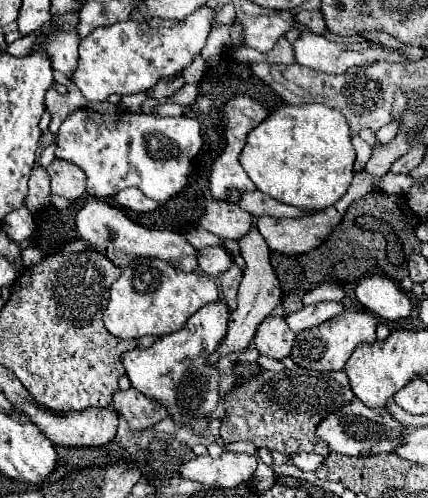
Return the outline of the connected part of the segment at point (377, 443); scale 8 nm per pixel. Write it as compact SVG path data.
M354 398L336 412L330 412L318 424L316 434L328 444L330 452L348 456L366 456L366 454L394 452L394 446L398 446L398 438L402 438L402 424L396 422L384 408L368 408L358 398Z

